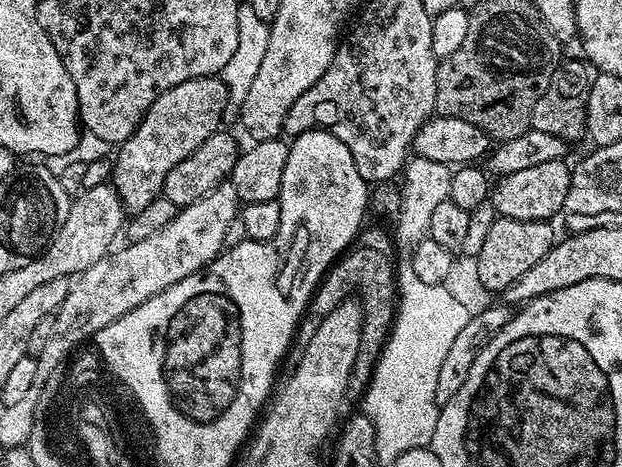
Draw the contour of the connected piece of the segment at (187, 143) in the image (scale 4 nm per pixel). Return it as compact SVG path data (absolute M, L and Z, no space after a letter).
M204 75L167 89L167 93L149 106L131 137L116 148L117 159L112 160L111 186L117 190L117 196L129 215L139 213L139 209L159 198L167 173L219 130L224 107L229 103L228 91L228 85L221 77Z

